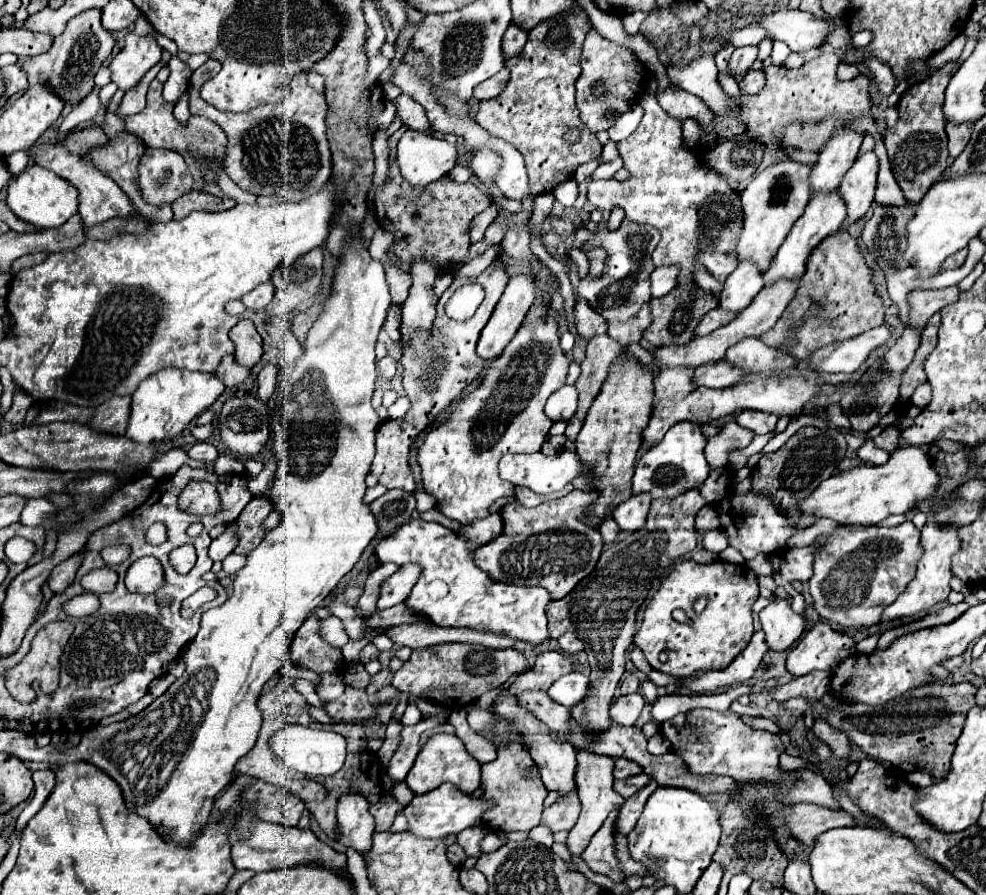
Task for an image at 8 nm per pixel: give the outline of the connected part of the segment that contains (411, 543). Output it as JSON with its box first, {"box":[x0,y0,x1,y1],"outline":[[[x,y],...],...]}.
{"box":[375,519,551,647],"outline":[[[415,519],[399,527],[393,535],[383,537],[375,547],[379,563],[419,563],[423,569],[415,583],[407,605],[427,617],[431,623],[443,627],[475,627],[493,633],[507,633],[533,647],[547,641],[547,617],[545,607],[551,601],[551,593],[545,587],[515,587],[507,583],[495,583],[485,571],[479,571],[473,561],[475,543],[459,539],[455,531]]]}

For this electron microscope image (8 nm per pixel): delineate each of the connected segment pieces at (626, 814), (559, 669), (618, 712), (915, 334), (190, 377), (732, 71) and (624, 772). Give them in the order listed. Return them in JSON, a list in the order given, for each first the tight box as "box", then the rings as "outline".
[{"box":[617,777,657,835],"outline":[[[651,777],[647,787],[641,787],[635,795],[631,795],[631,797],[623,803],[621,813],[619,813],[619,819],[617,819],[617,831],[621,831],[621,833],[627,835],[627,833],[635,827],[635,823],[637,823],[637,819],[639,819],[639,813],[643,813],[645,801],[649,799],[649,795],[651,795],[655,789],[657,789],[657,783],[655,783],[653,777]]]},{"box":[509,651,573,695],"outline":[[[545,651],[545,653],[537,655],[537,661],[529,671],[519,675],[509,685],[509,691],[511,691],[511,695],[517,695],[525,689],[547,691],[547,687],[551,687],[551,683],[555,683],[555,679],[569,675],[571,671],[573,671],[573,663],[567,653]]]},{"box":[611,693,645,725],"outline":[[[639,693],[621,695],[611,705],[611,719],[619,725],[635,725],[637,717],[641,715],[641,709],[645,707],[645,699]]]},{"box":[883,325,923,373],"outline":[[[911,325],[905,327],[903,335],[895,341],[893,347],[889,347],[889,351],[885,353],[883,365],[885,365],[891,373],[903,373],[903,371],[909,367],[915,351],[917,351],[917,347],[919,347],[921,331],[923,331],[923,329],[919,329],[919,327],[911,327]]]},{"box":[127,367,223,443],"outline":[[[165,367],[163,371],[157,371],[151,375],[151,379],[143,379],[143,383],[133,393],[131,403],[131,419],[127,425],[127,437],[139,443],[149,441],[167,441],[175,435],[179,435],[195,417],[199,417],[213,401],[223,393],[223,381],[215,373],[201,373],[201,371],[183,371],[179,367]]]},{"box":[729,47,757,77],"outline":[[[739,47],[733,51],[729,59],[729,75],[739,77],[743,75],[757,59],[757,49],[755,47]]]},{"box":[615,757,643,777],"outline":[[[625,757],[617,759],[617,763],[615,763],[615,775],[617,777],[629,777],[629,775],[637,775],[637,773],[643,773],[641,765],[637,765],[635,761],[629,761]]]}]

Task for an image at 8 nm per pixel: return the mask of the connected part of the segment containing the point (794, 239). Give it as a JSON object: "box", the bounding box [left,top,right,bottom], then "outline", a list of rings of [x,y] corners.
{"box":[763,191,847,285],"outline":[[[829,191],[827,195],[813,195],[809,205],[805,207],[805,213],[799,217],[799,223],[795,223],[795,227],[791,227],[791,235],[787,235],[787,239],[783,241],[783,247],[779,249],[779,255],[775,255],[771,267],[763,273],[763,281],[765,285],[777,281],[779,277],[801,277],[805,273],[805,263],[809,253],[819,245],[821,239],[825,239],[827,235],[835,233],[843,221],[847,219],[847,205],[843,203],[843,199],[839,199],[839,191]]]}

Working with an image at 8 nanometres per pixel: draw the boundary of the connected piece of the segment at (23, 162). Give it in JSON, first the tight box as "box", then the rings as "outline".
{"box":[7,151,29,175],"outline":[[[27,151],[11,153],[11,155],[7,157],[7,169],[9,169],[13,175],[17,175],[17,173],[21,173],[21,171],[27,167],[27,161],[29,161]]]}

